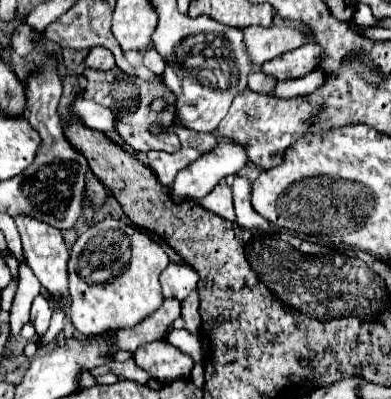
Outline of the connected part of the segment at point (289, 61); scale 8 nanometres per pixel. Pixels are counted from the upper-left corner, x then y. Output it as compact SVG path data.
M307 43L299 49L283 53L267 63L263 63L263 73L283 81L283 79L299 79L319 67L319 59L323 57L317 43Z

